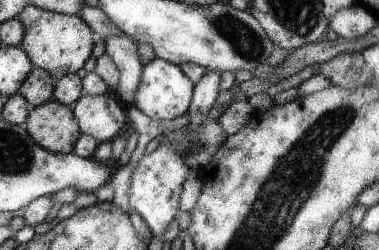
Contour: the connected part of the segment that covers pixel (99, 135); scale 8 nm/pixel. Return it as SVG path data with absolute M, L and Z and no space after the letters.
M109 92L98 96L82 96L73 105L82 133L94 137L100 144L113 142L127 122L121 104L109 96Z

